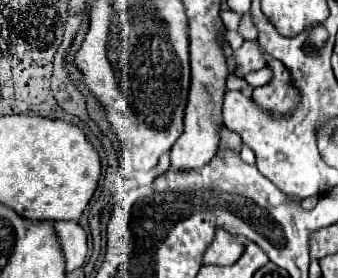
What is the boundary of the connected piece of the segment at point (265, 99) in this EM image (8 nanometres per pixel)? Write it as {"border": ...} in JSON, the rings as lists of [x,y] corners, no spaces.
{"border":[[[267,60],[267,68],[273,70],[273,78],[265,86],[254,88],[252,98],[263,110],[271,110],[273,114],[291,112],[297,106],[297,90],[289,86],[289,72],[285,72],[285,66],[279,60]]]}

